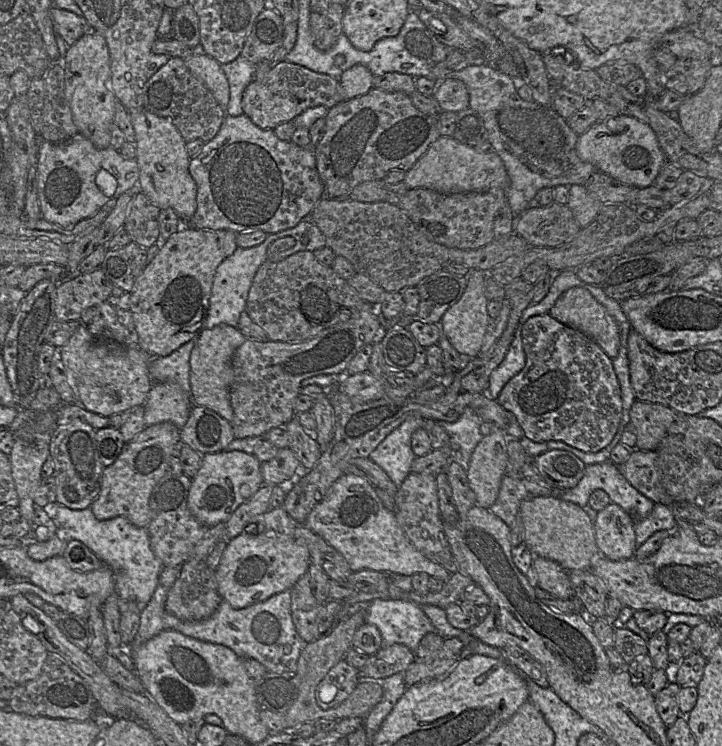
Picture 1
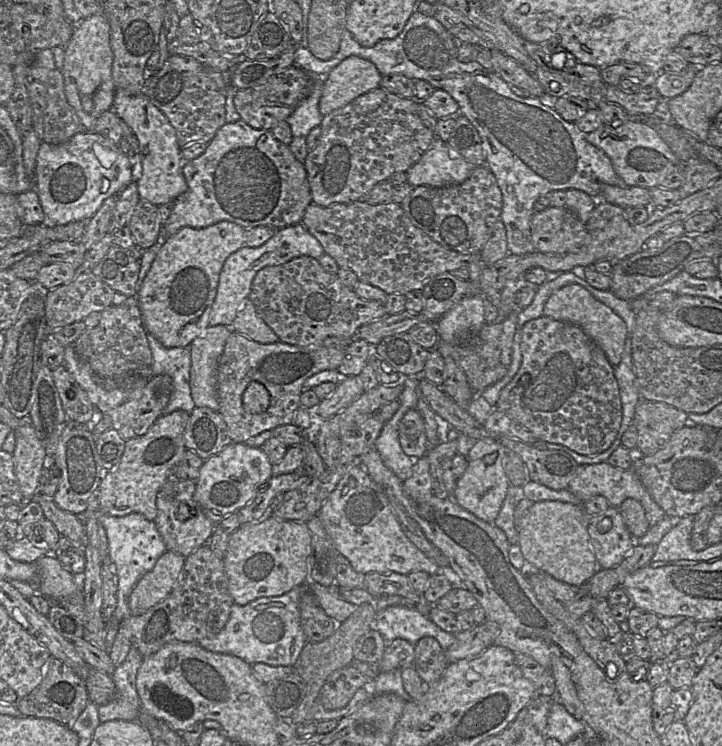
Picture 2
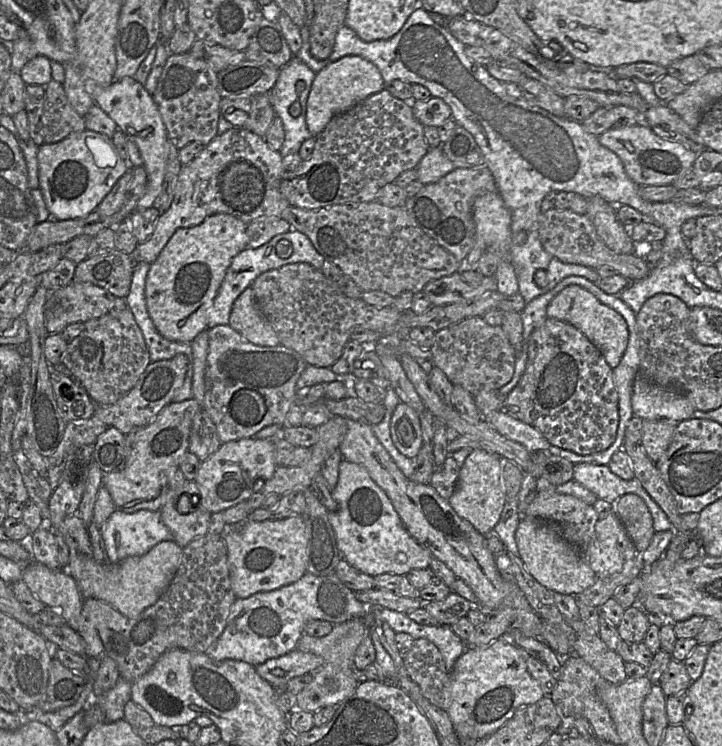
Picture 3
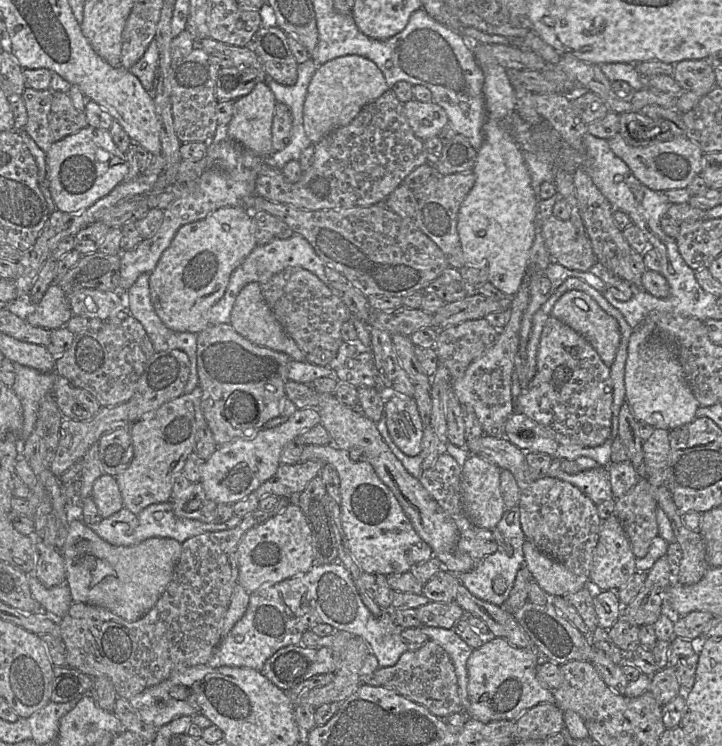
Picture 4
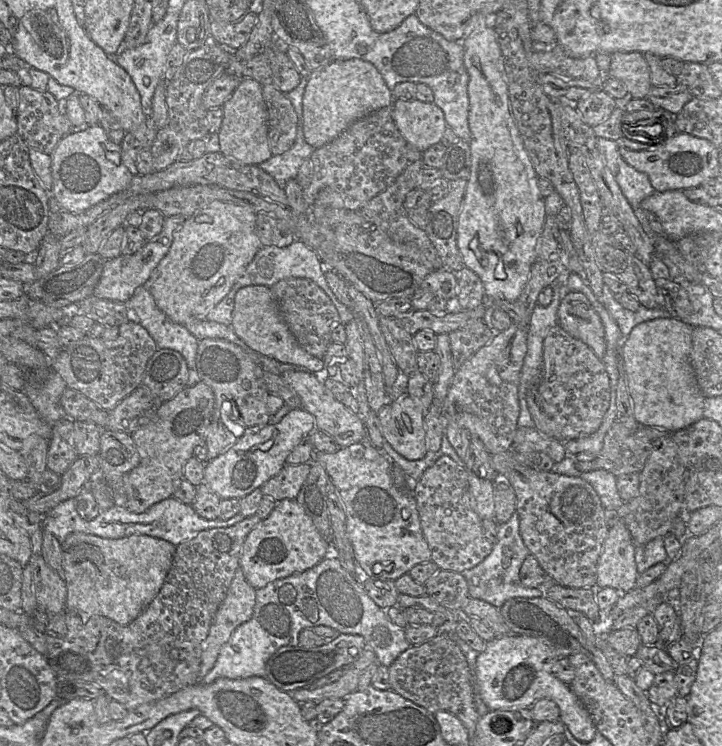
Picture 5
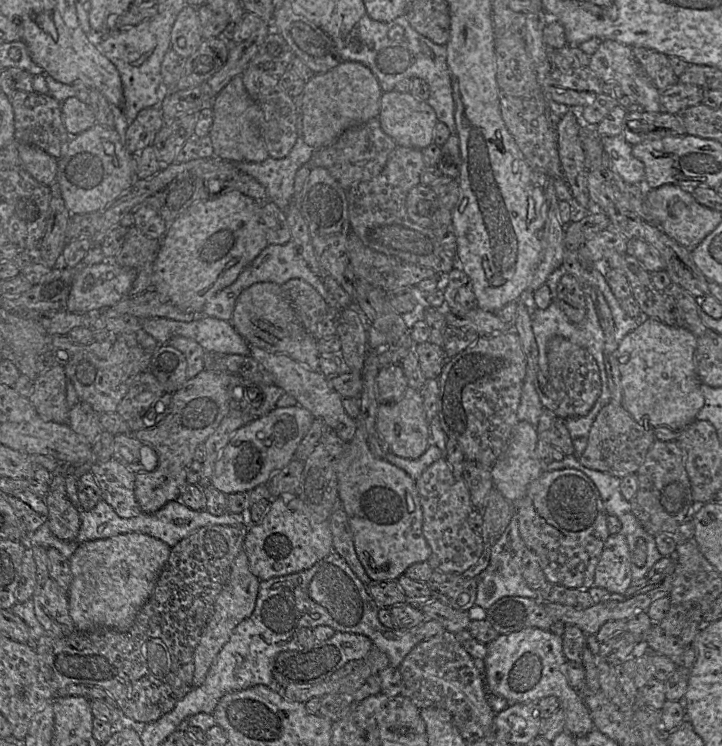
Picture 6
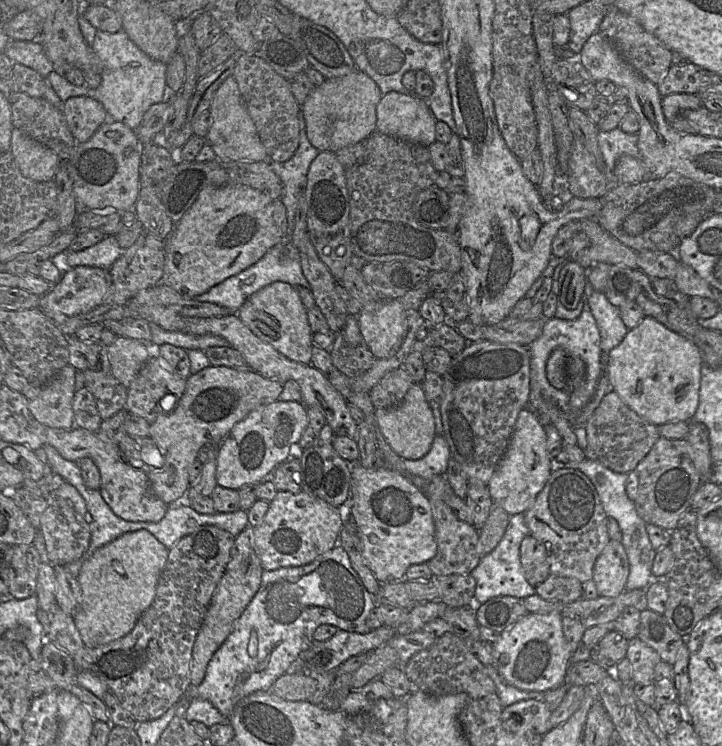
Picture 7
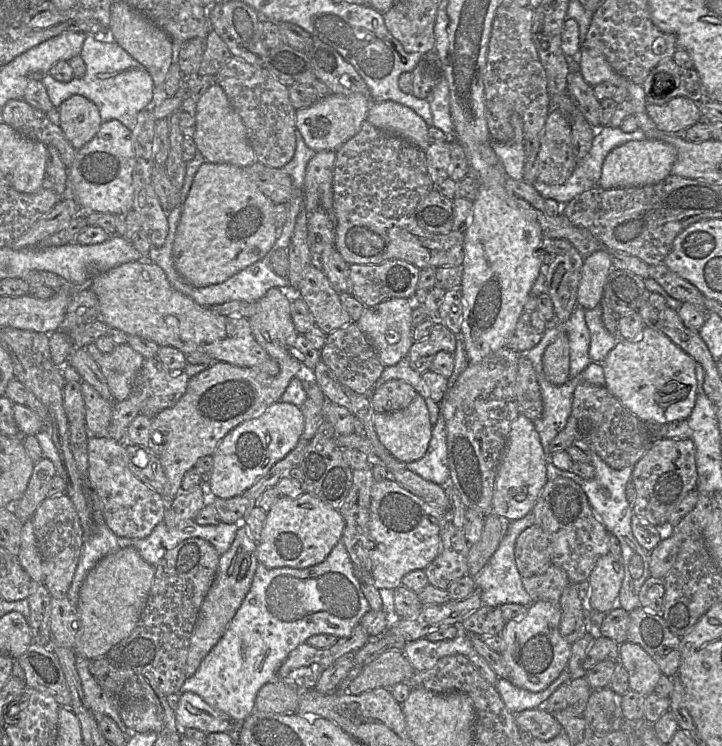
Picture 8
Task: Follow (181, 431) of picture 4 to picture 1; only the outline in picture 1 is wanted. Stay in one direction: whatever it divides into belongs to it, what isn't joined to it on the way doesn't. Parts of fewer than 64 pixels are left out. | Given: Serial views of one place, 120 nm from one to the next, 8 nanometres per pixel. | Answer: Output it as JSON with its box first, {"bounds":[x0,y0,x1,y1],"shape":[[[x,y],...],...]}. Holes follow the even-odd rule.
{"bounds":[90,422,180,527],"shape":[[[171,422],[147,426],[126,442],[116,461],[105,467],[100,492],[90,508],[98,520],[124,516],[137,527],[147,527],[151,521],[150,495],[155,485],[167,473],[172,456],[180,457],[180,429]]]}

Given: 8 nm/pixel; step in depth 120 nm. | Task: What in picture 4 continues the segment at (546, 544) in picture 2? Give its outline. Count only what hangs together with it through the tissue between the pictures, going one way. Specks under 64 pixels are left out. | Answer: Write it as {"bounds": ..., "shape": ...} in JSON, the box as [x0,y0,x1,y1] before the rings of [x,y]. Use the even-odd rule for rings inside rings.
{"bounds":[523,540,587,596],"shape":[[[525,540],[523,544],[524,565],[531,572],[533,579],[550,596],[564,596],[575,593],[587,586],[587,578],[579,577],[563,564],[543,553],[534,543]]]}

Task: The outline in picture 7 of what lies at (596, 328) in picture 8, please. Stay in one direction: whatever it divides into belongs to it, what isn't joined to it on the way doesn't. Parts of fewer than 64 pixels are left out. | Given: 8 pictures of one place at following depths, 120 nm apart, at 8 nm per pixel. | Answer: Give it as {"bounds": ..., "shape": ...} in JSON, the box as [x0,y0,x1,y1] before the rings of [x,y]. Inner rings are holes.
{"bounds":[585,279,629,354],"shape":[[[586,279],[585,295],[600,334],[600,348],[607,354],[621,343],[629,329],[624,324],[619,308],[612,305],[603,292],[595,290]]]}

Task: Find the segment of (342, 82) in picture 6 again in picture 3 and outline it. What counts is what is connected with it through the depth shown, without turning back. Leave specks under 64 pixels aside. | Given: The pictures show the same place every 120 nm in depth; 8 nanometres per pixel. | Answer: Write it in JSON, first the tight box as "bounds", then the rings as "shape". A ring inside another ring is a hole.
{"bounds":[306,55,386,136],"shape":[[[348,55],[334,61],[316,73],[307,101],[306,123],[312,136],[319,135],[330,120],[369,96],[386,88],[380,70],[361,56]]]}

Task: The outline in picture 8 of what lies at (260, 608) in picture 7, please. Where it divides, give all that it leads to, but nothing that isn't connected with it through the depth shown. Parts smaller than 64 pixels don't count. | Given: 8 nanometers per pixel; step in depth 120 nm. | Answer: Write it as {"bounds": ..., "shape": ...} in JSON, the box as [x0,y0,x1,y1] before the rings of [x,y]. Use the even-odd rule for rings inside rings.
{"bounds":[179,540,369,729],"shape":[[[342,540],[336,543],[323,562],[304,569],[267,568],[259,563],[249,592],[224,635],[205,656],[194,675],[186,679],[179,692],[199,695],[214,709],[229,715],[234,723],[233,729],[238,728],[237,723],[243,722],[255,710],[255,699],[260,688],[277,679],[279,667],[292,650],[316,634],[348,637],[369,609],[354,574],[354,564]]]}

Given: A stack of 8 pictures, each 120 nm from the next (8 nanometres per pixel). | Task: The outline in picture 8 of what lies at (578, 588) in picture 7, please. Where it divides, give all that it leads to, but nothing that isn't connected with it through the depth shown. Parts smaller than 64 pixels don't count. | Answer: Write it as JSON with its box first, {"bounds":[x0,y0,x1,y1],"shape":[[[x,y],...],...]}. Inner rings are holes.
{"bounds":[522,564,571,602],"shape":[[[550,564],[542,574],[522,577],[522,583],[533,602],[559,602],[563,590],[571,582],[563,569]]]}

